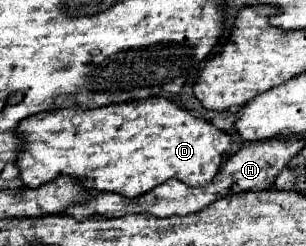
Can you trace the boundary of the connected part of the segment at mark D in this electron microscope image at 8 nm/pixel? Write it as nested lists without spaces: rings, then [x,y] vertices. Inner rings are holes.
[[[149,97],[145,101],[113,103],[95,109],[51,107],[21,121],[19,135],[25,137],[25,149],[17,157],[21,179],[27,187],[39,187],[59,175],[83,179],[87,189],[111,191],[125,197],[137,197],[149,189],[177,179],[191,187],[209,185],[223,155],[231,149],[231,135],[219,131],[213,123],[191,115],[167,97]]]

